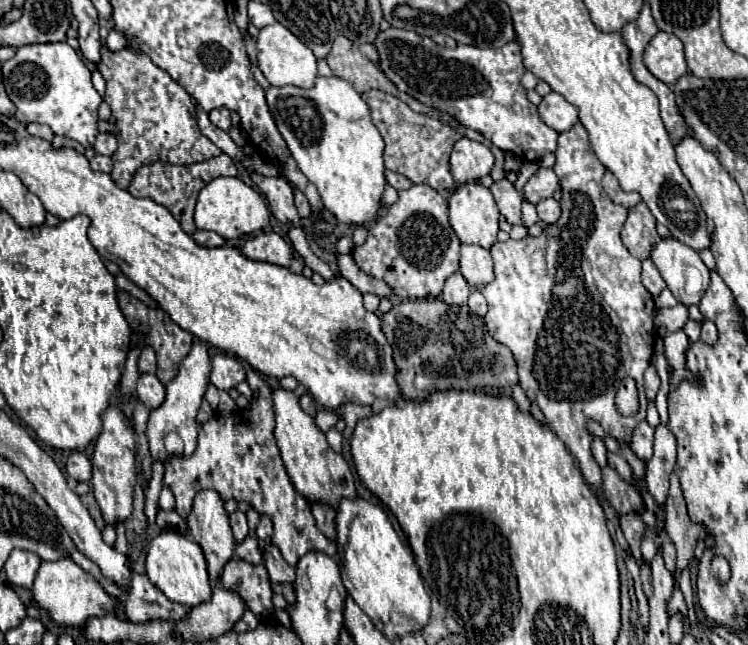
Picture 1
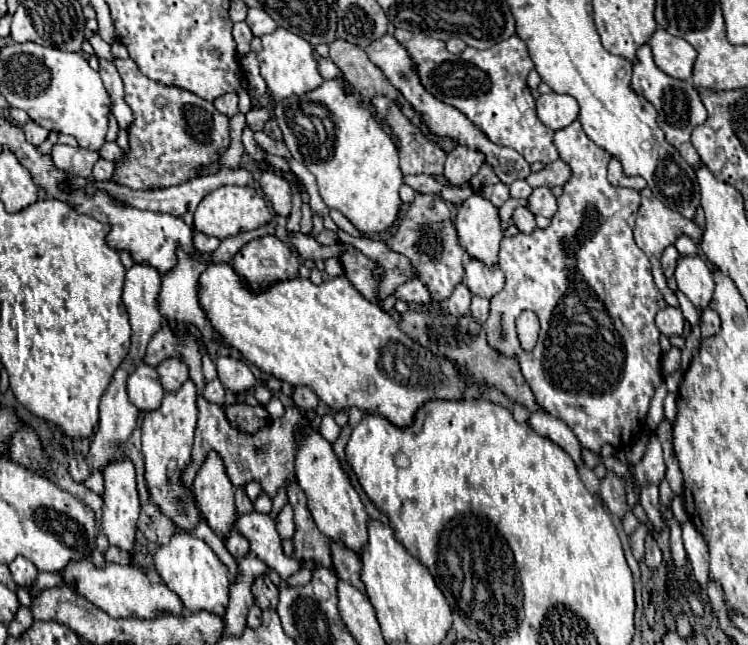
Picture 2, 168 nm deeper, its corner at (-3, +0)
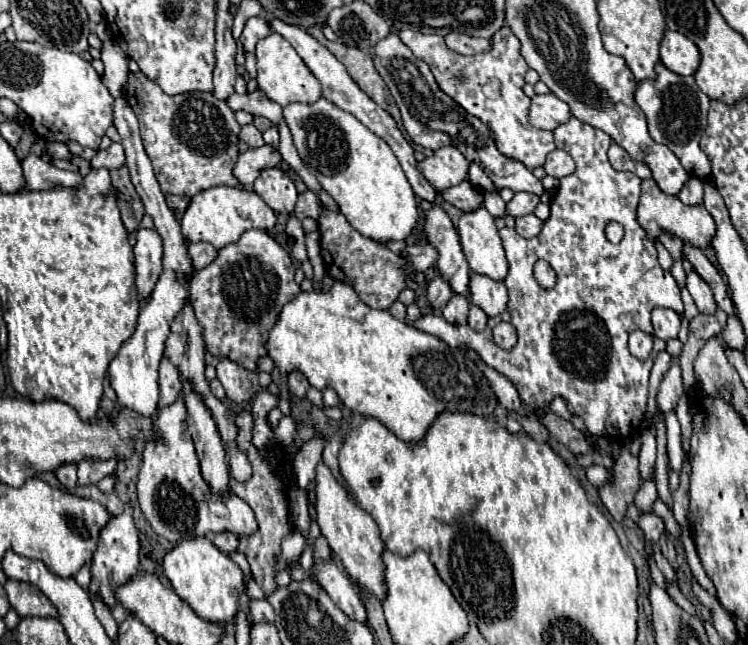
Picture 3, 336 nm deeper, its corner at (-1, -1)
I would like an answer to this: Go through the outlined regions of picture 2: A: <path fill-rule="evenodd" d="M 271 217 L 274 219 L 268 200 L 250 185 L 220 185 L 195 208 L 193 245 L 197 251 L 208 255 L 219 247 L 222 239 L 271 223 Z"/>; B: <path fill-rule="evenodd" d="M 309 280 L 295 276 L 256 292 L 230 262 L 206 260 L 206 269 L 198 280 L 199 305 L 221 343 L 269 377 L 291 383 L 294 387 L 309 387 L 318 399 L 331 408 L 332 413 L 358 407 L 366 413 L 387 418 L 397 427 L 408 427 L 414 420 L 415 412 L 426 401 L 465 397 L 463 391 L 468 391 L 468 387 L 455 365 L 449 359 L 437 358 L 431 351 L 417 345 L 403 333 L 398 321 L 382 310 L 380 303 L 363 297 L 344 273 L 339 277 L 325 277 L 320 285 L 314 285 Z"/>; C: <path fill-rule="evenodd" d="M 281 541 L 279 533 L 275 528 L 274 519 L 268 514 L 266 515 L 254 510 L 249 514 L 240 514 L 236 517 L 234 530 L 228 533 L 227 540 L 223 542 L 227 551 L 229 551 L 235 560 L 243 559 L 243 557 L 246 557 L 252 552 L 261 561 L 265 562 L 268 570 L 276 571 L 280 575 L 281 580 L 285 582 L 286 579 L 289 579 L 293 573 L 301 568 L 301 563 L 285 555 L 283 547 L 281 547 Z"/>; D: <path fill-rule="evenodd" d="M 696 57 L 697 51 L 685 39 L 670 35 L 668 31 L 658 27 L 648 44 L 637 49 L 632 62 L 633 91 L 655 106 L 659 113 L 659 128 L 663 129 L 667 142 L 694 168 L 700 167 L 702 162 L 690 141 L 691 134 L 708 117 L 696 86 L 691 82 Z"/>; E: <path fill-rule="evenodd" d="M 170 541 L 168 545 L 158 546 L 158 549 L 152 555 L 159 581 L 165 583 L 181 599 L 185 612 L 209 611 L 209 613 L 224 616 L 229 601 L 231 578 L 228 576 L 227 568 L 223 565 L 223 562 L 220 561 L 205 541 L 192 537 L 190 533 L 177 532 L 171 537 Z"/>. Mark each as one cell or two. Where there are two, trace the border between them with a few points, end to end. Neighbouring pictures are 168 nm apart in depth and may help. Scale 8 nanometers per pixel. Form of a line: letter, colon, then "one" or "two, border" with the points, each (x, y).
A: two, border (194, 230), (216, 236), (220, 240)
B: one
C: two, border (234, 530), (237, 530), (248, 541), (250, 551)
D: two, border (648, 44), (653, 62), (659, 68), (672, 77), (690, 81)
E: one

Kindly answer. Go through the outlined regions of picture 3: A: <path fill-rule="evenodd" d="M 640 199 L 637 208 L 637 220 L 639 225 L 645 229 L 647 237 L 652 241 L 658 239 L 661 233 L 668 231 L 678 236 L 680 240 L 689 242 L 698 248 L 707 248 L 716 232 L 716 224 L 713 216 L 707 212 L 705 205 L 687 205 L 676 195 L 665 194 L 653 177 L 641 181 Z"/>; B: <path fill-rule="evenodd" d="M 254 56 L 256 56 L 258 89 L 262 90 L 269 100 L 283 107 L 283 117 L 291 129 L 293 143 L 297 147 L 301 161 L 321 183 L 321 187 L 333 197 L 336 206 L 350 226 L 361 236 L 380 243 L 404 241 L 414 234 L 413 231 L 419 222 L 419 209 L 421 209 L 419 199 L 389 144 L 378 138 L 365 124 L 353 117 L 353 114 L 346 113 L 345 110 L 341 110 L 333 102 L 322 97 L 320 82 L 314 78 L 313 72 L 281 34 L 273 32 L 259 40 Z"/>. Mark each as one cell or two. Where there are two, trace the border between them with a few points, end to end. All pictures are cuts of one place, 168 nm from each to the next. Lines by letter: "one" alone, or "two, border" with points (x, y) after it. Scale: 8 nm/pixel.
A: one
B: two, border (321, 97), (312, 103), (294, 102), (288, 103), (283, 107)

